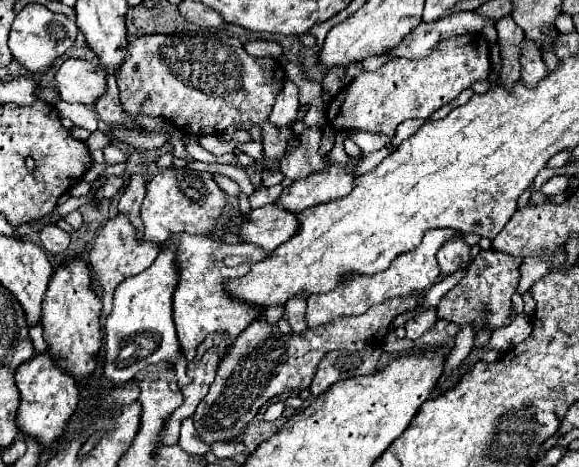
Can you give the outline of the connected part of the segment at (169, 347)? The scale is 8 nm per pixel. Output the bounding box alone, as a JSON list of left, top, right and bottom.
[104,248,190,388]

